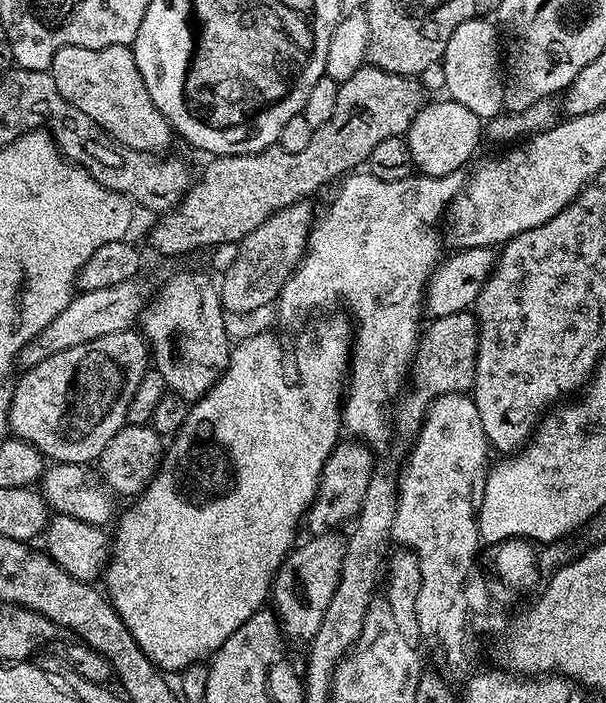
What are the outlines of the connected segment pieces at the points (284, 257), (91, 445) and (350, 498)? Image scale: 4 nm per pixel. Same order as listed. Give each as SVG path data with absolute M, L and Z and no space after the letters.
M301 202L278 210L270 218L266 218L262 226L246 234L240 241L234 266L222 273L218 284L221 306L225 313L232 315L233 312L234 315L240 316L243 312L256 312L279 297L282 286L300 265L300 260L308 248L308 233L314 223L310 205L311 203Z
M136 330L106 334L85 345L62 350L39 362L23 373L24 377L15 381L12 401L8 407L8 427L11 435L34 446L49 461L61 464L83 464L88 460L99 461L102 450L118 434L118 430L128 423L130 398L138 390L138 382L150 371L148 341Z
M350 440L339 441L331 452L330 458L324 463L323 473L320 475L319 489L316 491L315 501L308 508L306 528L313 535L325 535L344 522L349 523L360 512L362 500L366 496L370 478L376 467L376 460L372 458L371 447L364 442Z

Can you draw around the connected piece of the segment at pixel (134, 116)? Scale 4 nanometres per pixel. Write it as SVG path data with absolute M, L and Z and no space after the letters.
M129 45L105 48L66 46L54 54L50 71L54 86L58 86L58 94L62 94L66 102L78 106L82 114L94 118L94 122L98 122L102 130L109 132L118 142L139 152L167 153L164 151L174 141L174 133L162 110L154 106Z

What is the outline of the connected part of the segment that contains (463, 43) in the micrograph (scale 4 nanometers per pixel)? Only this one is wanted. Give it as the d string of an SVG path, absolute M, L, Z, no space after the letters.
M491 19L467 20L450 34L450 42L446 42L444 51L443 68L447 95L466 106L466 110L474 110L481 121L495 120L505 111L502 44L498 39L497 25Z

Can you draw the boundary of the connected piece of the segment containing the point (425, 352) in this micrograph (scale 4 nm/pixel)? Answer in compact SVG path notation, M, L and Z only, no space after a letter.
M475 311L437 316L431 323L423 331L420 343L416 345L416 354L410 361L410 387L395 401L390 412L390 424L395 435L397 432L400 436L414 438L420 433L433 400L446 394L468 394L472 391L476 351L480 341L480 324Z

